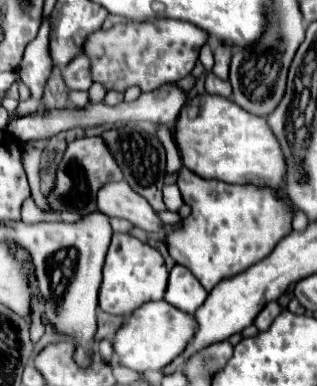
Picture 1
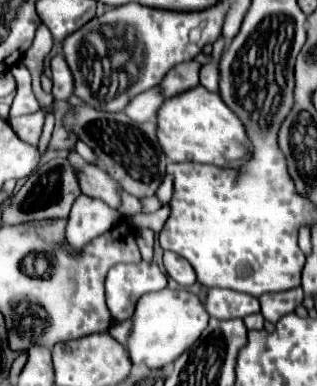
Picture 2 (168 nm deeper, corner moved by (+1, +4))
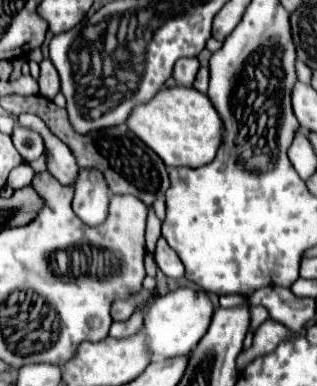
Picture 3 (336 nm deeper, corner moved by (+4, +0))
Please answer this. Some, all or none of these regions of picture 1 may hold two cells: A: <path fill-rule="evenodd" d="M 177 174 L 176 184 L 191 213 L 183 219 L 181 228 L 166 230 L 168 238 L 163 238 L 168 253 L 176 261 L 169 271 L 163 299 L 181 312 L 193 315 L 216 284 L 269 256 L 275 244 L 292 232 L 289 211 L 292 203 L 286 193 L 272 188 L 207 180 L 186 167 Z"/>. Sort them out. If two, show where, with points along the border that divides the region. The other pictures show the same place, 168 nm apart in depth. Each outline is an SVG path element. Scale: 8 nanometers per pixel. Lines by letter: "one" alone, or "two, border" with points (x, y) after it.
A: two, border (176, 264), (183, 265), (208, 293)

